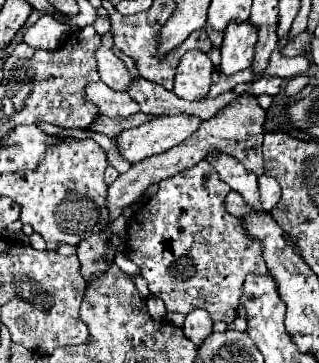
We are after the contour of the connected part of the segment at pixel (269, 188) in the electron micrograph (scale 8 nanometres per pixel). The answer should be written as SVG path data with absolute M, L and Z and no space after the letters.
M261 176L259 178L259 190L261 190L261 204L263 204L263 208L271 210L279 202L279 196L281 196L279 182L269 178L269 176Z

